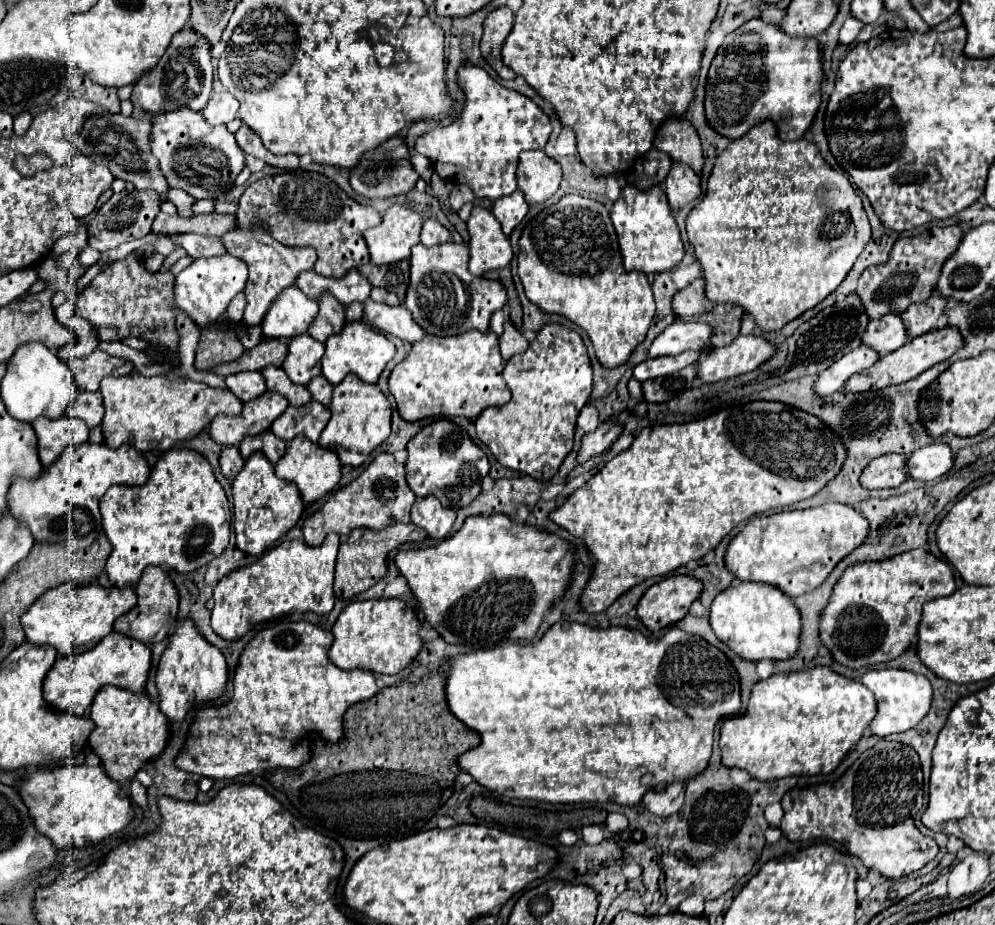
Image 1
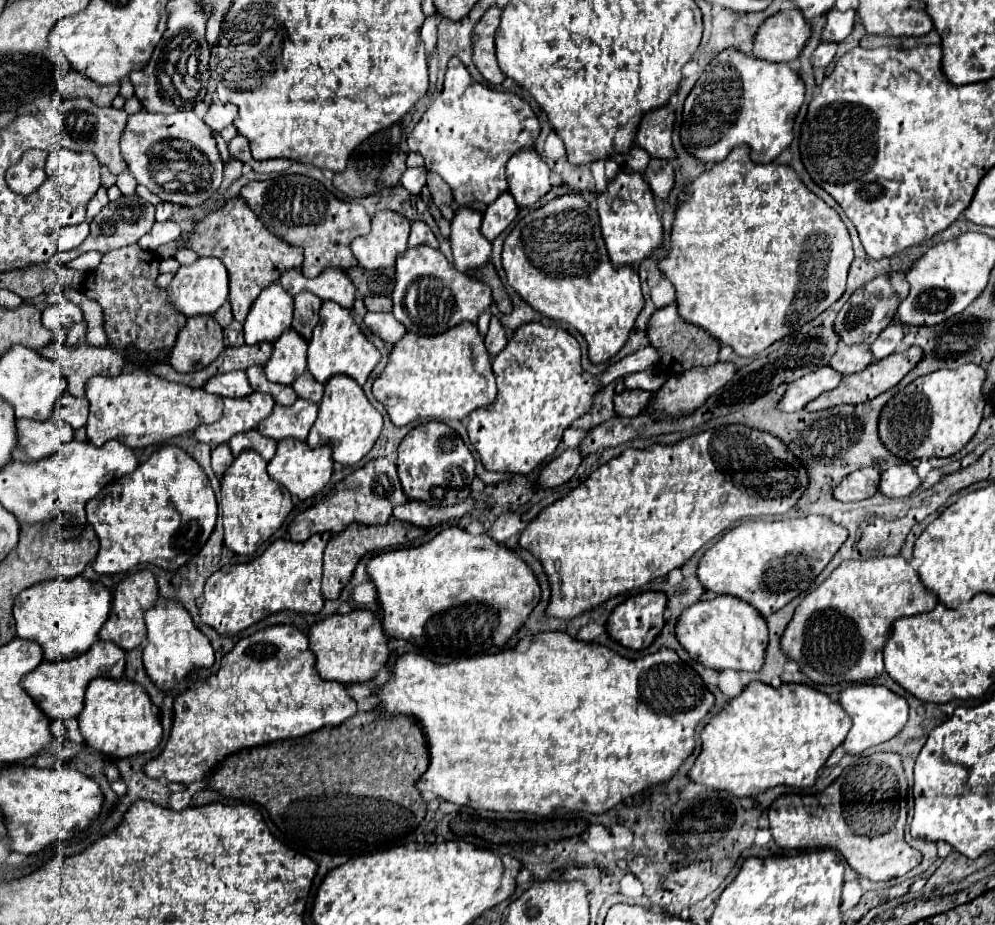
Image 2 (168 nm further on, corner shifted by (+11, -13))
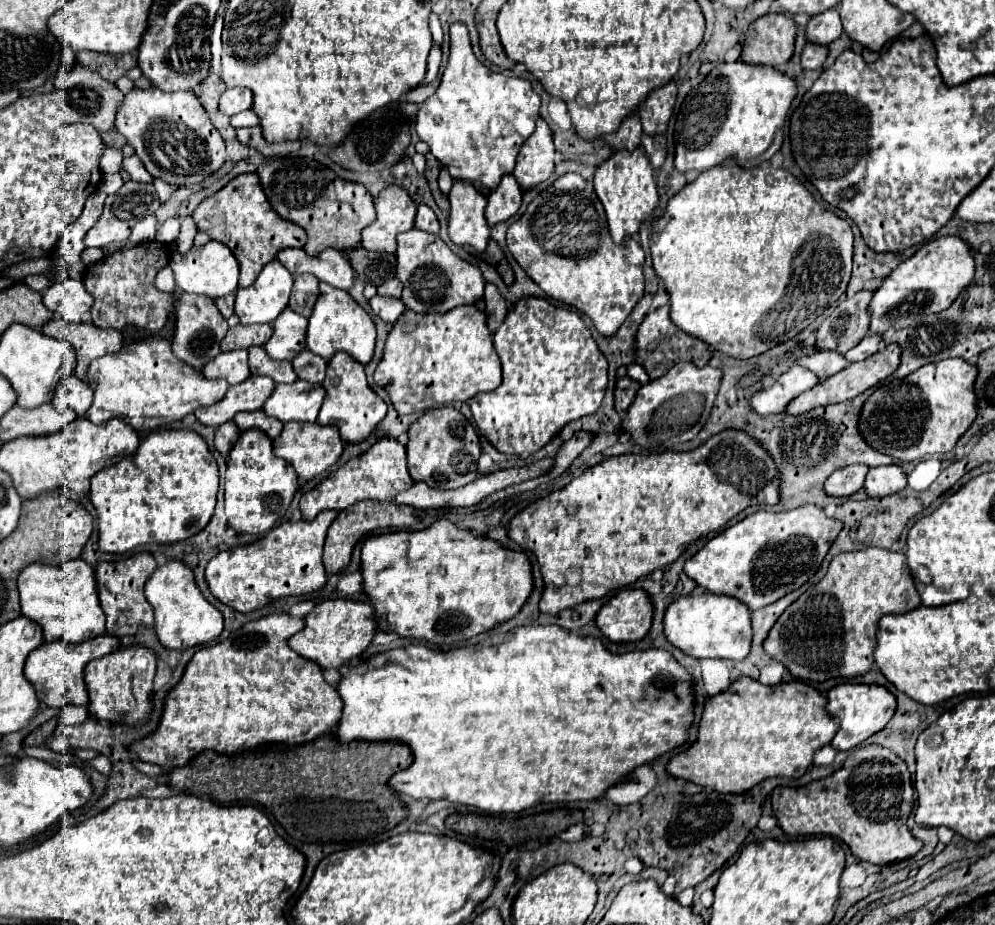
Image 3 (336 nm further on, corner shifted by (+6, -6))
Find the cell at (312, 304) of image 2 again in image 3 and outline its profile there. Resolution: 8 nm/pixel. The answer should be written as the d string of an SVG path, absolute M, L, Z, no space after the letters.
M313 274L297 276L291 290L289 306L293 306L297 314L307 318L313 312L313 302L317 300L317 286L319 286L319 280L313 278Z

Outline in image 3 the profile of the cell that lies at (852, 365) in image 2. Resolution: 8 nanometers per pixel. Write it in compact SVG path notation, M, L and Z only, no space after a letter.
M831 350L829 352L815 352L815 354L809 354L809 356L803 356L803 358L797 360L797 364L807 368L807 370L811 370L819 378L829 378L829 376L841 372L847 366L845 358L841 354L833 354Z

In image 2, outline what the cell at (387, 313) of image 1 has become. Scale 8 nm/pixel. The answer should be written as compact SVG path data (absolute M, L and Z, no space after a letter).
M366 313L366 327L388 345L396 345L408 331L406 327L392 317L392 313Z

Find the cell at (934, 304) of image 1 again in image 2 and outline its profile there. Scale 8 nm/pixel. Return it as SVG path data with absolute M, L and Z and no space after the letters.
M892 321L892 325L888 325L888 329L884 329L884 333L880 333L880 337L872 343L872 353L874 359L882 359L888 357L890 353L898 351L902 345L902 339L906 335L908 325L900 323L900 321Z

